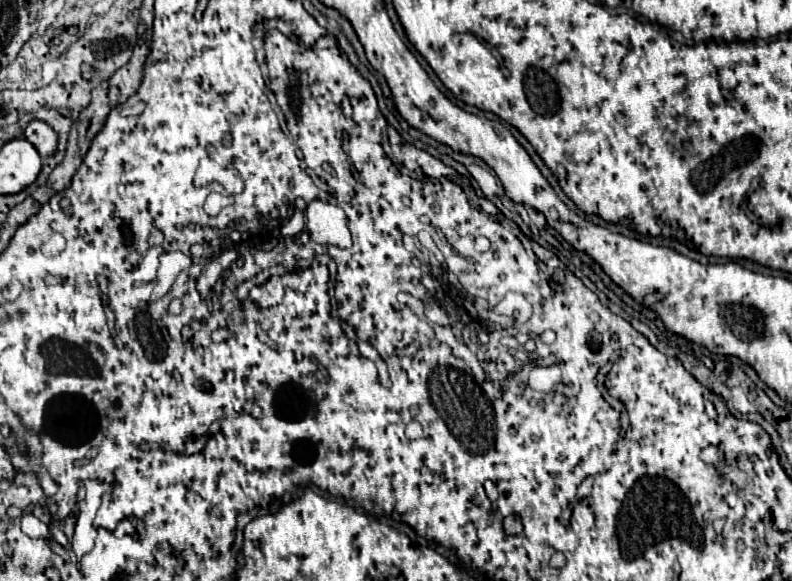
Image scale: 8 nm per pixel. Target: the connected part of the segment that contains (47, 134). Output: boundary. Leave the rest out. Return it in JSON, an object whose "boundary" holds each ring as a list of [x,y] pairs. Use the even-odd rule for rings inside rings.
{"boundary":[[[31,120],[29,122],[29,126],[25,128],[25,138],[37,148],[41,158],[51,156],[57,148],[57,134],[53,132],[53,128],[49,128],[41,120]]]}

